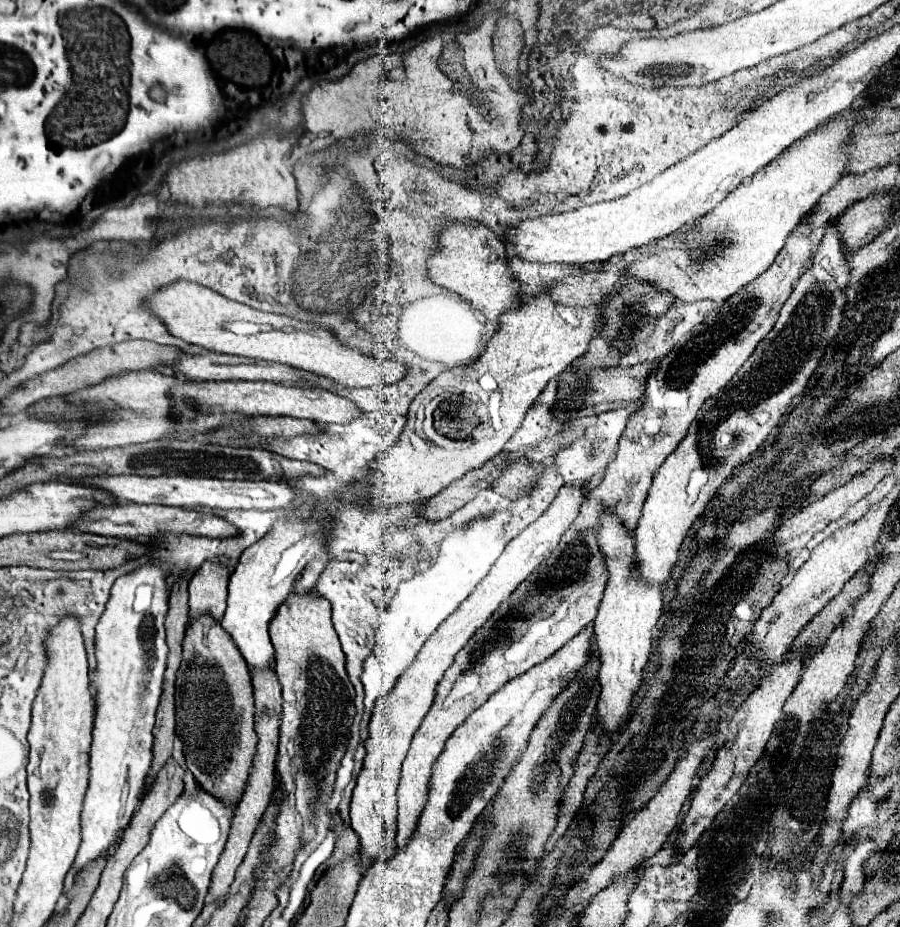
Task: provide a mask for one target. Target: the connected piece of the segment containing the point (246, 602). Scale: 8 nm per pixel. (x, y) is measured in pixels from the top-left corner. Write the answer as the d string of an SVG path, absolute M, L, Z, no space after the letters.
M327 499L317 505L311 517L287 515L273 523L273 529L255 545L243 551L235 571L229 579L229 597L227 611L221 621L221 627L229 633L239 653L243 655L249 671L263 671L273 667L275 647L269 639L269 623L275 617L277 609L287 601L291 593L305 595L315 587L323 565L329 559L325 531L321 521L337 513L337 499Z

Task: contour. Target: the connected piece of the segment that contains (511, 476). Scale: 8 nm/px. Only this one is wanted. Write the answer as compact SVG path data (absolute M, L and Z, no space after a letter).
M513 461L503 471L503 475L499 477L499 481L495 481L493 491L497 491L503 497L509 497L509 499L527 497L531 493L531 489L537 487L543 471L545 471L545 467L541 463Z

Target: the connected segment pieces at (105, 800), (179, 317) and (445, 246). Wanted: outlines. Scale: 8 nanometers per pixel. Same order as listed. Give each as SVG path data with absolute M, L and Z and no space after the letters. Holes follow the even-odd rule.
M151 559L147 565L139 567L133 573L119 577L111 589L111 599L105 613L97 623L95 635L95 681L97 691L97 709L93 719L93 743L89 753L89 787L83 801L81 813L81 845L75 857L75 871L83 871L89 863L99 861L107 855L109 847L121 837L123 829L129 825L139 801L141 789L145 789L145 779L153 765L153 725L155 711L161 697L163 673L165 673L165 615L167 615L167 593L165 579L167 575L159 567L159 559Z
M177 281L159 289L151 301L147 301L155 315L167 325L167 329L187 343L199 345L215 353L241 355L251 359L263 359L273 363L283 363L295 369L315 373L329 379L339 387L373 387L381 383L395 383L405 375L405 367L391 359L371 359L355 349L349 349L337 341L329 331L319 329L313 323L295 321L285 315L265 313L243 303L229 301L221 293L215 293L203 285L189 281ZM253 351L253 353L235 353Z
M479 223L455 225L441 233L441 249L427 261L429 277L475 305L489 321L499 323L499 317L507 311L515 311L523 303L519 281L511 275L507 251L501 239L497 239L487 227Z

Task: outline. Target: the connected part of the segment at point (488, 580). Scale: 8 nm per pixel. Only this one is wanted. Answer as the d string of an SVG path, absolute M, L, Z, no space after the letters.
M581 481L563 485L559 489L549 509L505 547L501 557L491 567L489 575L477 585L475 593L471 593L471 597L463 601L463 605L435 631L435 635L429 637L429 641L423 645L419 653L419 659L415 659L411 669L407 669L407 673L399 677L395 689L377 703L377 709L369 725L371 737L367 741L367 757L363 763L363 771L357 777L357 785L353 789L353 801L351 801L351 827L359 835L361 855L363 855L361 873L365 873L369 865L375 865L377 861L387 861L397 851L397 843L395 843L397 785L401 777L401 763L411 745L411 737L415 735L423 717L433 705L437 683L441 681L443 673L453 665L455 655L463 649L463 645L467 645L471 635L475 635L475 631L489 617L493 617L499 605L507 601L511 593L553 553L561 535L575 521L583 501L587 499L587 493L583 489L585 489L585 483Z

